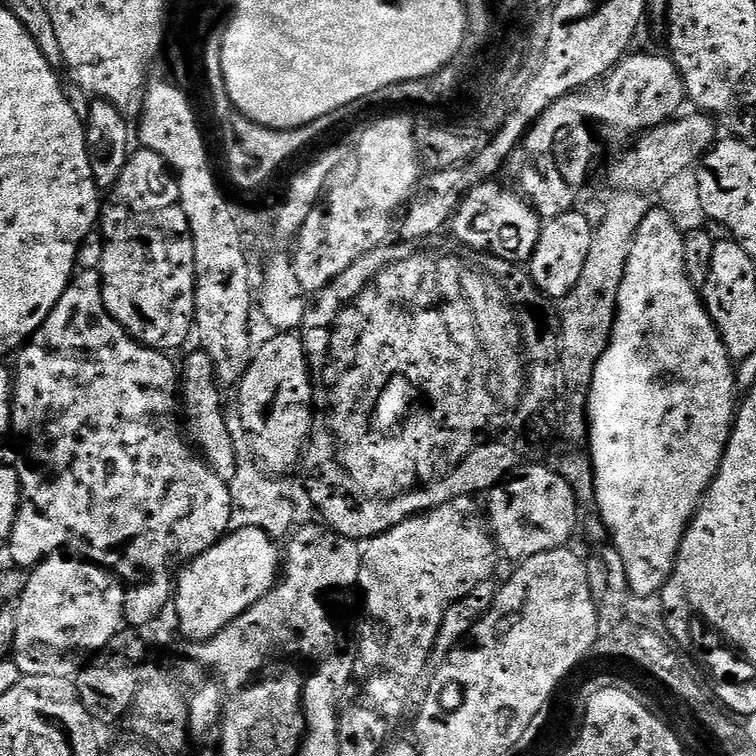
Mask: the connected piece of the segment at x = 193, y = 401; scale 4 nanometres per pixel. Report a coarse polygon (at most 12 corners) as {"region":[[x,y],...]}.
{"region":[[182,364],[182,420],[205,464],[229,482],[235,456],[216,367]]}

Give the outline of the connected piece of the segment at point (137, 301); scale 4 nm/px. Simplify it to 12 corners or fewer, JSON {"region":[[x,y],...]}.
{"region":[[133,151],[103,201],[106,310],[175,353],[194,238],[167,162]]}

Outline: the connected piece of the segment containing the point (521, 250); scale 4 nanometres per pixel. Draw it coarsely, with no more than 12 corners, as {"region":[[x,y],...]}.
{"region":[[496,180],[473,185],[450,224],[457,240],[527,265],[541,217]]}

